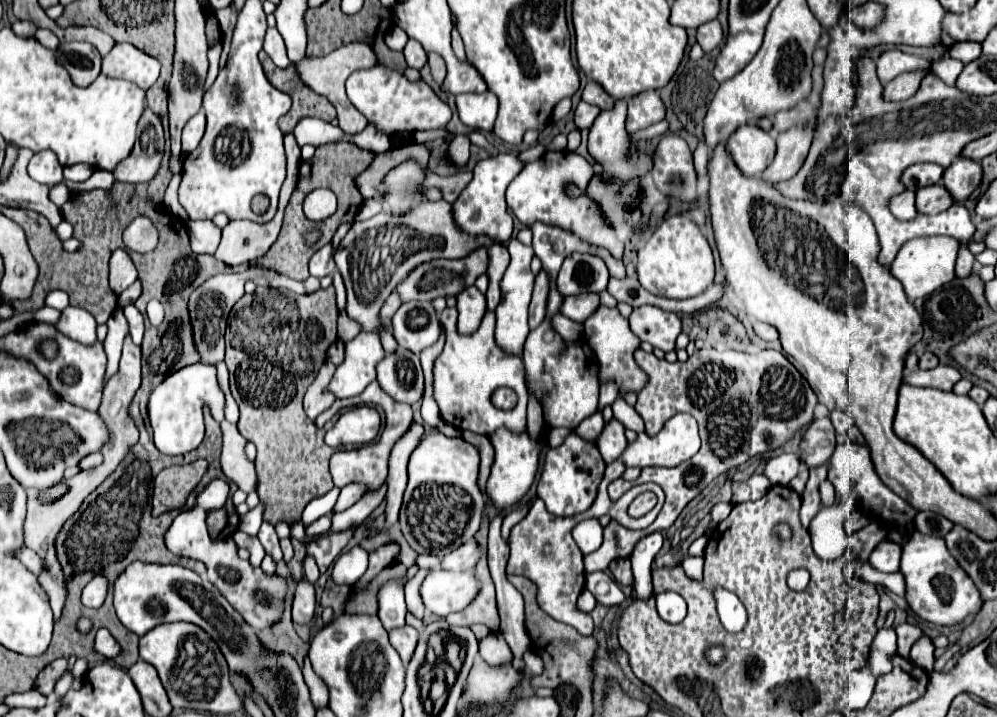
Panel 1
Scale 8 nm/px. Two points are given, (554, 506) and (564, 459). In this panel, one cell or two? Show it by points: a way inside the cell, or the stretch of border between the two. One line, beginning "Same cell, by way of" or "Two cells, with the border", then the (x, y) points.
Same cell, by way of (568, 473)

